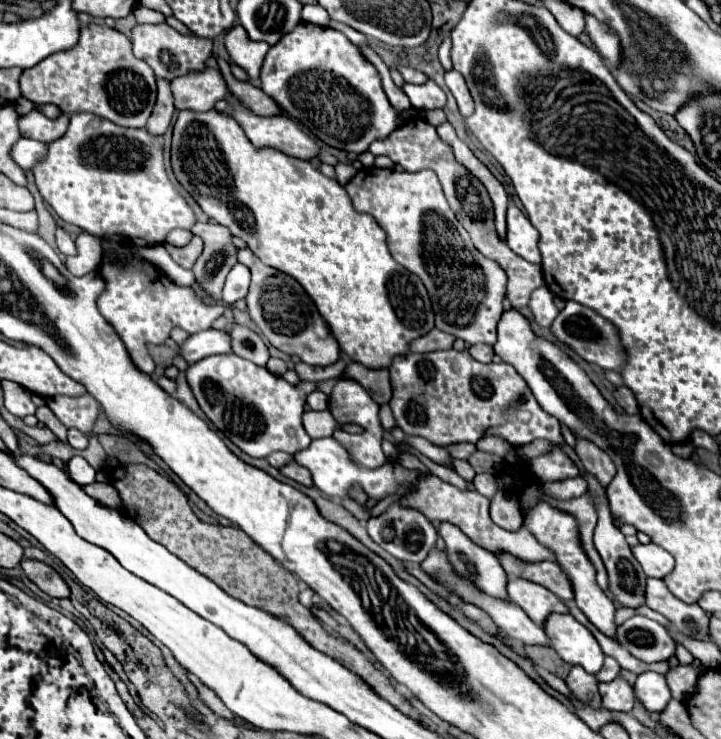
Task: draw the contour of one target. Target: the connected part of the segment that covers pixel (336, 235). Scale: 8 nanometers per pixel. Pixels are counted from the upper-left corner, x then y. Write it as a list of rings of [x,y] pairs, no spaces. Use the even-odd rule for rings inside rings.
[[[180,111],[178,119],[174,123],[174,133],[172,133],[172,169],[176,179],[180,181],[180,185],[194,197],[194,201],[202,207],[202,211],[214,219],[216,223],[224,225],[230,229],[232,235],[240,237],[242,241],[246,241],[248,249],[268,267],[274,267],[290,277],[294,277],[304,291],[310,295],[310,299],[316,303],[318,313],[324,317],[324,321],[328,323],[328,329],[332,333],[332,337],[338,341],[340,349],[344,355],[348,355],[352,361],[362,363],[368,369],[388,369],[392,359],[398,355],[408,355],[410,353],[410,343],[422,335],[426,335],[430,329],[434,329],[434,311],[432,311],[432,303],[428,297],[426,287],[422,285],[422,281],[412,275],[410,271],[406,271],[404,267],[400,267],[386,245],[386,233],[384,229],[376,223],[376,219],[372,219],[366,213],[358,213],[352,207],[352,201],[348,199],[348,193],[344,187],[340,187],[340,183],[336,179],[328,179],[324,177],[314,165],[310,165],[308,161],[296,159],[296,157],[288,157],[276,149],[254,149],[250,139],[246,137],[246,133],[242,131],[242,127],[226,113],[218,113],[218,111],[206,111],[206,113],[194,113],[194,111]]]

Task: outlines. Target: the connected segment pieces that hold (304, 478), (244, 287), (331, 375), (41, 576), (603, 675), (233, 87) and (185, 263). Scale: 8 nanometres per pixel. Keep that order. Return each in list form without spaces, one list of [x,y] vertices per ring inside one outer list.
[[[290,461],[290,463],[286,463],[282,469],[280,469],[280,473],[284,475],[284,477],[288,477],[288,479],[292,479],[292,481],[296,481],[296,483],[300,483],[300,485],[312,485],[312,475],[310,475],[310,471],[306,469],[306,467],[302,467],[302,465],[298,465],[296,461]]]
[[[236,263],[226,277],[226,285],[224,285],[224,293],[222,293],[224,303],[234,305],[238,299],[244,299],[248,293],[248,285],[250,285],[248,267],[244,267],[242,263]]]
[[[344,361],[334,363],[332,367],[312,367],[306,363],[296,363],[294,371],[298,373],[300,381],[326,381],[326,379],[336,379],[344,371]]]
[[[24,559],[24,561],[20,563],[20,567],[24,569],[26,577],[28,577],[32,583],[36,583],[44,593],[48,593],[50,597],[64,599],[64,597],[70,595],[70,589],[68,589],[68,585],[64,583],[64,579],[62,579],[52,567],[48,567],[46,563]]]
[[[606,657],[606,659],[604,659],[604,667],[602,667],[600,673],[596,675],[596,679],[598,679],[600,683],[608,683],[608,681],[614,681],[618,675],[620,675],[620,665],[618,665],[612,657]]]
[[[215,57],[215,59],[217,60],[224,79],[226,79],[227,86],[230,87],[230,91],[232,91],[238,99],[242,99],[242,103],[244,103],[246,107],[250,107],[256,115],[266,115],[266,117],[282,115],[282,109],[276,105],[274,99],[270,99],[262,89],[256,89],[256,87],[252,87],[250,83],[236,81],[234,75],[232,75],[229,63],[219,57]]]
[[[192,237],[192,241],[190,241],[186,247],[176,249],[176,247],[168,247],[166,243],[164,243],[164,247],[168,249],[168,253],[172,255],[172,259],[174,259],[176,263],[182,267],[186,267],[186,269],[190,269],[192,265],[196,263],[196,259],[202,255],[202,251],[204,251],[204,241],[202,241],[200,237]]]

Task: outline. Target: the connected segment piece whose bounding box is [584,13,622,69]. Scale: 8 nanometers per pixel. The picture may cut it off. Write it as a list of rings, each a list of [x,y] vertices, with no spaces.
[[[584,13],[584,19],[586,19],[586,35],[592,39],[594,49],[610,63],[610,67],[614,69],[620,67],[622,45],[620,45],[620,37],[616,35],[616,31],[612,31],[610,27],[606,27],[604,23],[600,23],[588,13]]]

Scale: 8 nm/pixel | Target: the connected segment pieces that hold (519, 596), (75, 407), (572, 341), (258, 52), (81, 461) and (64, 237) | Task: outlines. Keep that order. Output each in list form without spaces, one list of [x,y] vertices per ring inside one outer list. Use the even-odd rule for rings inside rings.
[[[520,577],[508,581],[508,595],[538,625],[544,625],[544,619],[548,619],[552,613],[568,613],[568,607],[556,595],[542,585],[524,581]]]
[[[88,393],[80,397],[54,395],[46,399],[46,405],[66,427],[76,427],[86,435],[92,433],[94,421],[101,411],[99,403]]]
[[[568,301],[566,307],[558,313],[558,317],[552,323],[552,333],[560,343],[568,345],[584,361],[600,365],[602,369],[618,371],[620,363],[624,363],[624,355],[620,355],[620,339],[614,327],[610,327],[606,319],[600,319],[600,315],[596,315],[592,309],[586,309],[576,301]]]
[[[236,25],[226,33],[224,45],[226,45],[226,51],[228,51],[232,63],[242,67],[248,73],[248,77],[252,81],[256,81],[260,75],[260,67],[266,57],[266,51],[270,49],[268,43],[252,41],[248,37],[248,33],[244,31],[244,27]]]
[[[72,457],[68,461],[68,475],[78,485],[88,485],[88,483],[96,481],[96,471],[90,467],[90,463],[84,457]]]
[[[56,229],[56,245],[58,245],[58,251],[64,253],[64,255],[76,255],[76,245],[74,245],[74,239],[64,231],[64,229]]]

